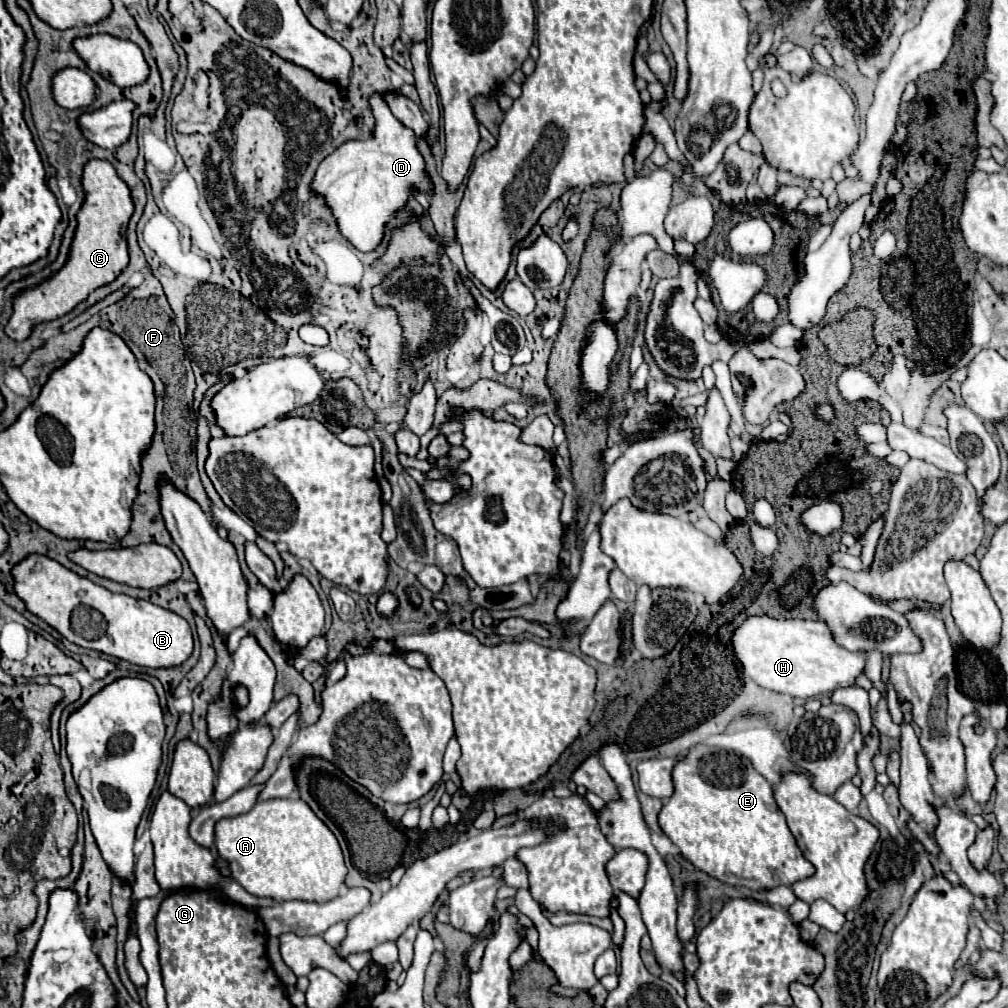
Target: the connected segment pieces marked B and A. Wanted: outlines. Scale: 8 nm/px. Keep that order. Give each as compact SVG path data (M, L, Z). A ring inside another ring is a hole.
M35 555L27 557L27 561L15 565L13 577L15 577L15 591L27 603L27 609L37 617L41 617L43 621L47 621L51 627L55 627L65 639L81 647L95 649L119 657L123 661L129 661L133 665L151 669L181 665L193 653L193 635L189 623L183 617L163 607L157 607L149 601L111 593L101 585L69 571L61 563L51 561L49 557L35 557ZM77 605L85 605L99 611L105 617L107 627L91 627L91 633L87 637L77 633L71 625L71 613L75 611Z
M267 799L243 815L229 817L215 825L215 849L219 857L227 859L233 879L251 895L271 897L275 901L329 901L341 893L347 867L343 851L331 829L313 813L303 799Z

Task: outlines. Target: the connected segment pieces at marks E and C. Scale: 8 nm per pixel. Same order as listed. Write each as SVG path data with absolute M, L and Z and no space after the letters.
M695 745L679 765L673 769L675 793L661 809L663 833L681 849L683 857L707 875L729 883L733 887L747 887L757 893L779 885L793 885L801 879L815 875L815 867L803 857L793 833L787 827L785 815L775 803L773 785L759 775L753 765L741 755L731 755L725 749L711 749L707 745Z
M91 159L83 169L83 189L85 203L77 215L79 227L75 231L65 267L43 285L19 293L13 301L13 315L5 327L5 333L15 341L25 341L35 325L67 315L95 289L113 283L117 275L129 265L127 223L135 207L127 183L119 179L115 167L109 161Z

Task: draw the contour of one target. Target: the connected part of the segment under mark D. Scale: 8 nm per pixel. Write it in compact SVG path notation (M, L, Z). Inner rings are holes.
M371 97L371 107L375 109L375 121L377 121L373 141L345 142L319 163L317 173L311 181L311 193L319 195L325 201L331 215L337 219L339 233L361 253L375 251L383 241L389 241L389 231L391 227L397 227L397 217L407 207L407 201L413 195L413 191L433 195L433 181L425 169L425 159L417 149L415 133L411 133L411 129L407 129L405 125L399 125L391 109L383 105L379 97Z

